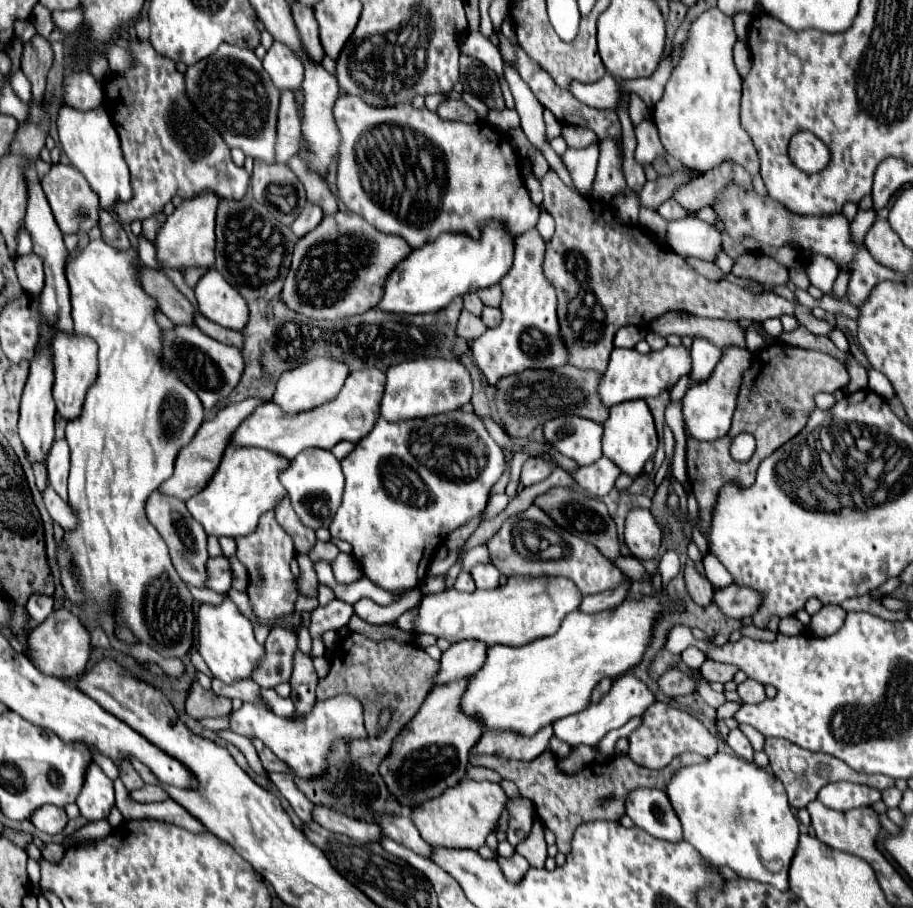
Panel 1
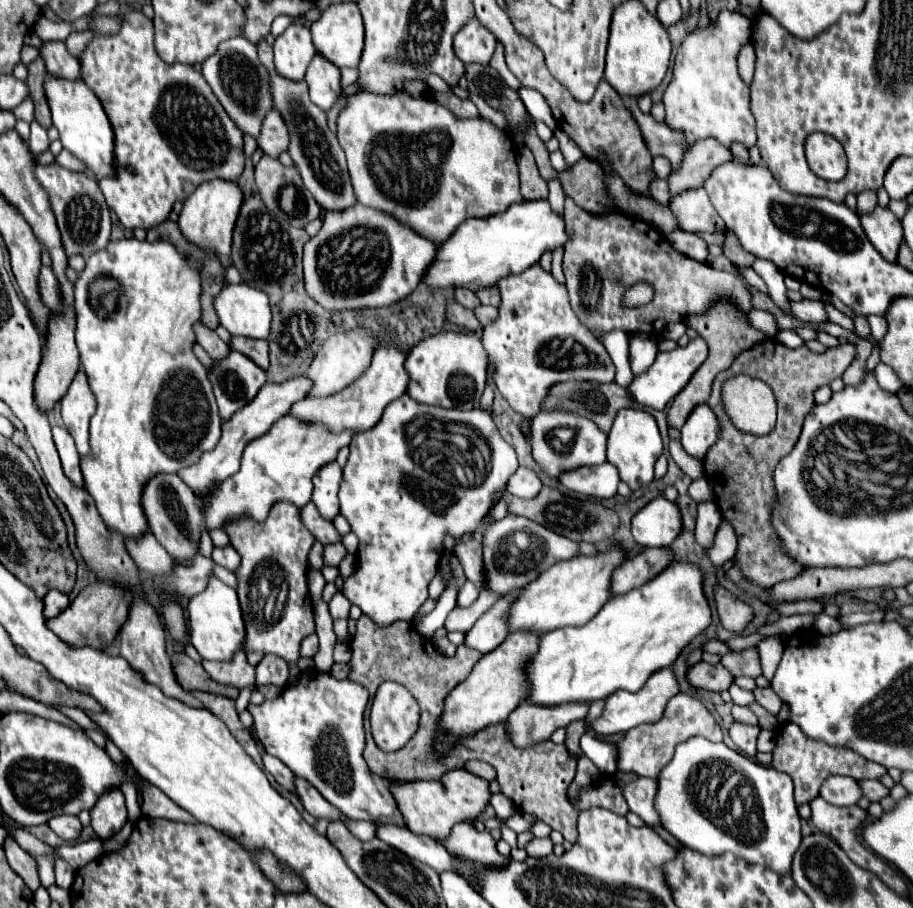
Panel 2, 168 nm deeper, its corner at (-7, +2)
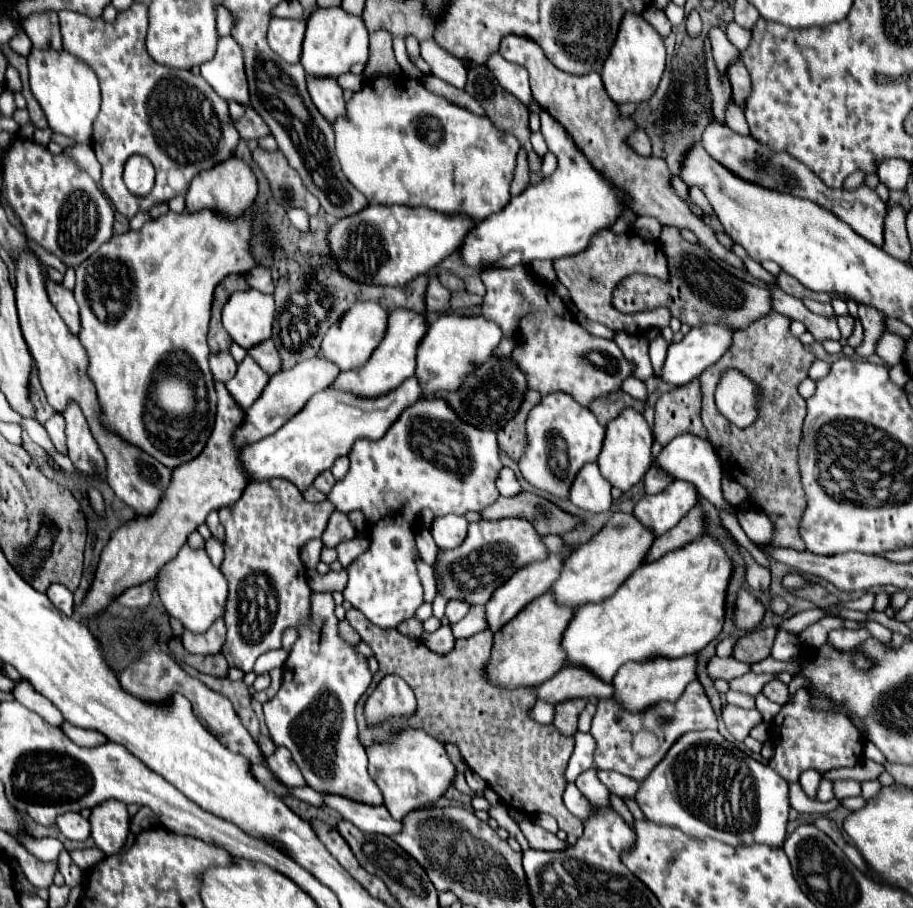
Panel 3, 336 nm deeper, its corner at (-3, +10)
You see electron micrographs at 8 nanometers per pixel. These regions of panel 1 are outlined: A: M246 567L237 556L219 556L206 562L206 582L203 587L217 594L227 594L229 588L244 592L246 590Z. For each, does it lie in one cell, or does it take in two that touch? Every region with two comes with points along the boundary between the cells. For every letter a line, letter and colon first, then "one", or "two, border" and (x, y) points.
A: two, border (228, 558), (230, 573), (231, 587)

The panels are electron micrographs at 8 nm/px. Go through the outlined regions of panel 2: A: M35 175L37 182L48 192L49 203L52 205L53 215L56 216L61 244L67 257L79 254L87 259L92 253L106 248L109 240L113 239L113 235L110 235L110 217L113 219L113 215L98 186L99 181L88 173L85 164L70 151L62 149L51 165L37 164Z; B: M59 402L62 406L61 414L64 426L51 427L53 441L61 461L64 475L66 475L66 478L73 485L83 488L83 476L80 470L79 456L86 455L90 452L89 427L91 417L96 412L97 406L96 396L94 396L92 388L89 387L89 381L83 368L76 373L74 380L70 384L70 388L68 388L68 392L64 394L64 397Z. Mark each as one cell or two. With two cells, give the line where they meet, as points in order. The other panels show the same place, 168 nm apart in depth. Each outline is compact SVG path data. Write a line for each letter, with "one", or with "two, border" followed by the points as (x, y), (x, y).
A: two, border (54, 162), (71, 170), (87, 173)
B: two, border (62, 426), (73, 439), (79, 455)

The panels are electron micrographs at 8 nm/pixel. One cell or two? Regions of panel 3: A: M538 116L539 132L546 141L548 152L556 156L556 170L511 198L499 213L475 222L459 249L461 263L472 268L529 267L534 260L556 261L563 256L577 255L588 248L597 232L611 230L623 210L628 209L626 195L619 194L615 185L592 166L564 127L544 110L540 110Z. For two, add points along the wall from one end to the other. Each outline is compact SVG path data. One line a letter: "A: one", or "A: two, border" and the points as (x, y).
A: one

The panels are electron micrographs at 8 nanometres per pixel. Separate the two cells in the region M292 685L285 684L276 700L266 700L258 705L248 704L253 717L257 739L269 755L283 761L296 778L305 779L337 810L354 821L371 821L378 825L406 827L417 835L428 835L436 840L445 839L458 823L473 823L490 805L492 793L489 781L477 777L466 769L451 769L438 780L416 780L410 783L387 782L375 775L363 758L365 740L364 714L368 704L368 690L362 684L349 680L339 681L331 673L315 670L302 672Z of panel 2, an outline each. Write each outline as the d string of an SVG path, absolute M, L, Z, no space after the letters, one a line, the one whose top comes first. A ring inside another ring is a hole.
M315 670L302 672L292 685L285 684L276 700L266 700L258 705L248 704L247 710L253 717L257 739L260 739L269 755L283 761L292 769L296 778L305 779L322 794L337 810L354 821L371 821L378 825L406 827L400 808L389 788L386 779L375 775L363 758L365 740L364 714L368 704L368 690L362 684L349 680L339 681L331 673L318 673Z
M451 769L438 780L416 780L410 783L389 782L389 788L404 817L405 826L417 835L445 839L458 823L473 823L490 805L489 781L466 769Z

